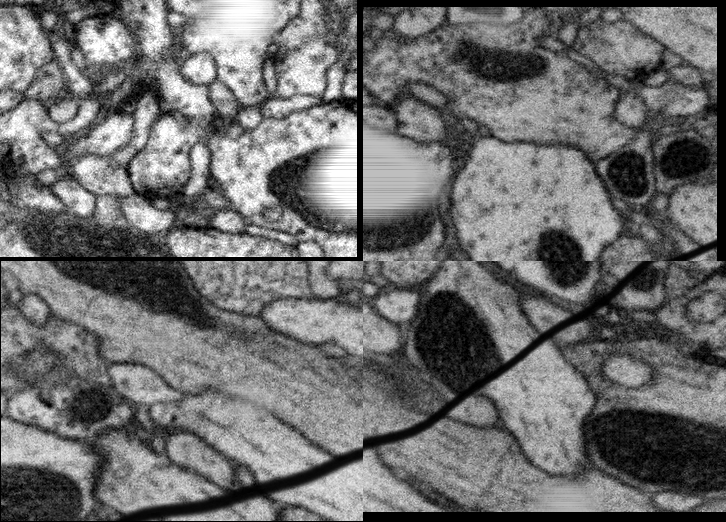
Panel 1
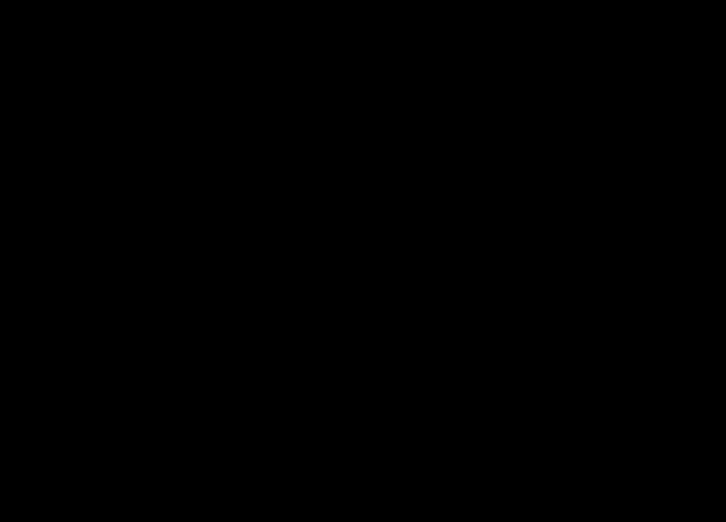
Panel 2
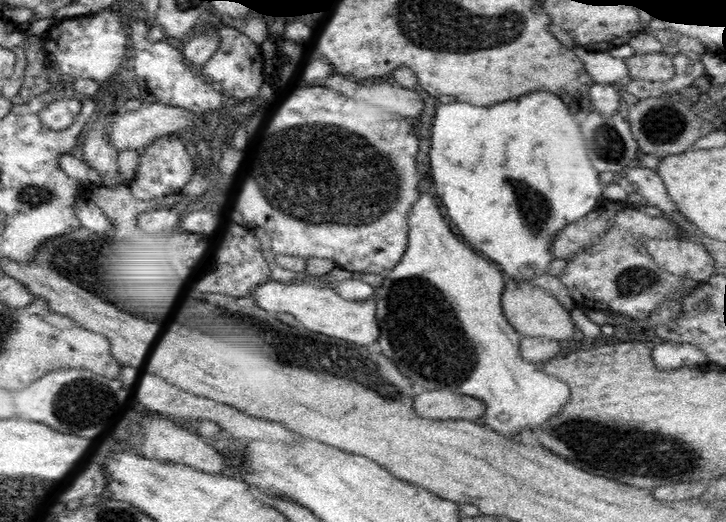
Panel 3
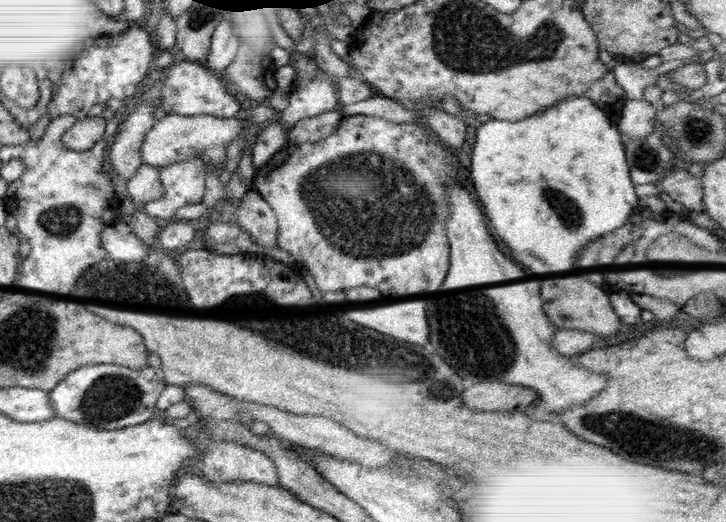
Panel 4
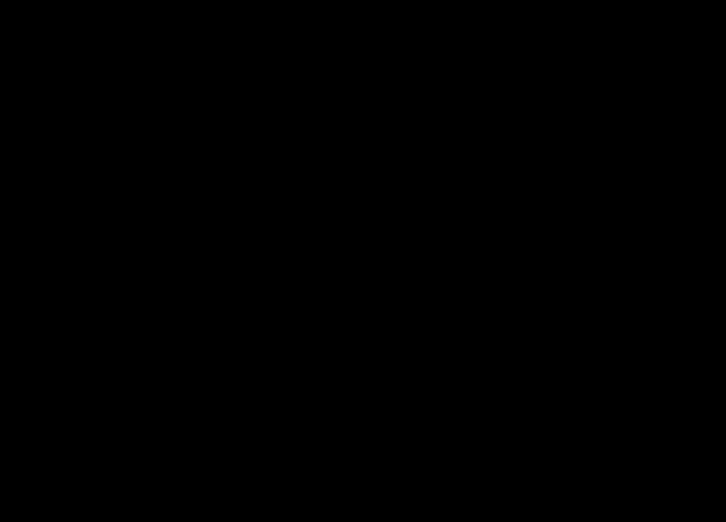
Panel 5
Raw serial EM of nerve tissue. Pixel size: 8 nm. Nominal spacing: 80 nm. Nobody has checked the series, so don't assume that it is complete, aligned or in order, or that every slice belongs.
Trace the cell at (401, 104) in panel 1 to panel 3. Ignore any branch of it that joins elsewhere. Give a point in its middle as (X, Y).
(407, 103)

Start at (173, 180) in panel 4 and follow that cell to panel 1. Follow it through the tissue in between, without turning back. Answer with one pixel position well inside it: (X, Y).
(163, 168)

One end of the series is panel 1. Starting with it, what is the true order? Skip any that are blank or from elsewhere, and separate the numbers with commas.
1, 3, 4

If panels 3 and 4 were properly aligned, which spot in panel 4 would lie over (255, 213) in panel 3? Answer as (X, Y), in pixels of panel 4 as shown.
(306, 249)

